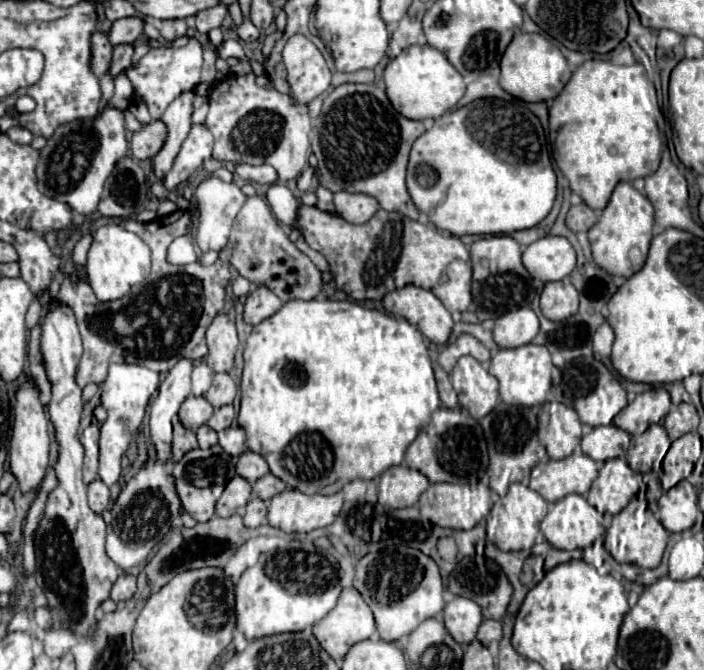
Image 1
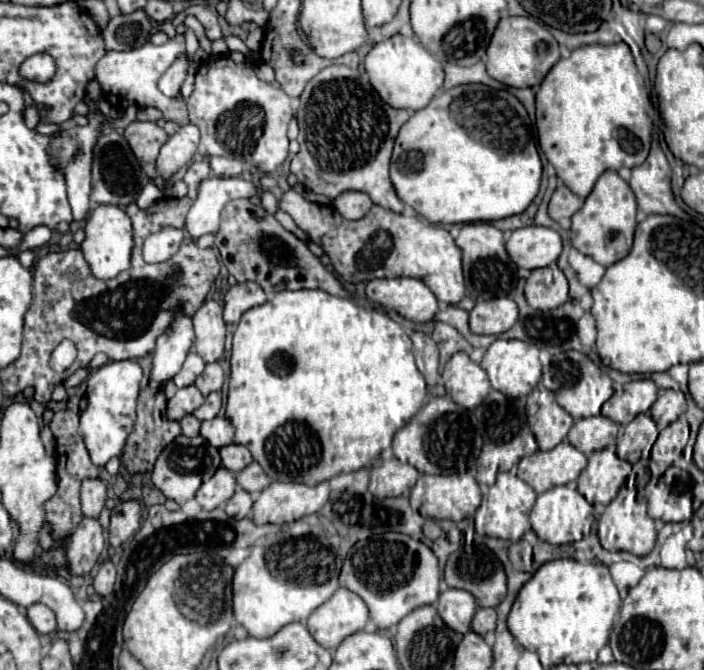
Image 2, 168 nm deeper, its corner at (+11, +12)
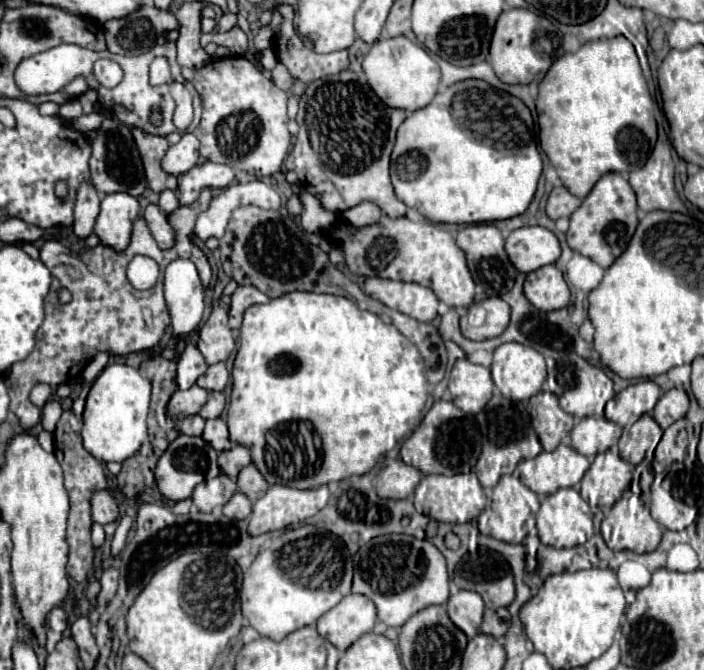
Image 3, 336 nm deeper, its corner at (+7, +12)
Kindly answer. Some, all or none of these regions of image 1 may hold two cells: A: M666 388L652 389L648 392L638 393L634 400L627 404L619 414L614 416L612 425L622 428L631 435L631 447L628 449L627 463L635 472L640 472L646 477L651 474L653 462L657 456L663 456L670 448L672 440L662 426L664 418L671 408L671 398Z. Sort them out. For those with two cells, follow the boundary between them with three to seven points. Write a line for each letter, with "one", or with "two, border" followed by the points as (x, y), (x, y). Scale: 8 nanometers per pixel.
A: two, border (661, 423), (652, 423), (639, 434), (631, 436)

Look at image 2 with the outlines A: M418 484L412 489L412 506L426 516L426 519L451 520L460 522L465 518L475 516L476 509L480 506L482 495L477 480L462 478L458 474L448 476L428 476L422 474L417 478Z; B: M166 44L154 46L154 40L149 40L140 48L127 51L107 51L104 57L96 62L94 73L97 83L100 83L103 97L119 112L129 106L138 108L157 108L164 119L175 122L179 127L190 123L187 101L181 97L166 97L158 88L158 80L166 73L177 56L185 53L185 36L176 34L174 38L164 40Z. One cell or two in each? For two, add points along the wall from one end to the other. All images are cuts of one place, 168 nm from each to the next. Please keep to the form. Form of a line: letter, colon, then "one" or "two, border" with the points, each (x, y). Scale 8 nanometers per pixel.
A: one
B: one

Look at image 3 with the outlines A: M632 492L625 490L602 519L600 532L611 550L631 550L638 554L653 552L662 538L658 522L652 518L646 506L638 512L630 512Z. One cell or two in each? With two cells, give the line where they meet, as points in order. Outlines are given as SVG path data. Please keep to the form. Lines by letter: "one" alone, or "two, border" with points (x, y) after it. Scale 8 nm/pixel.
A: one

